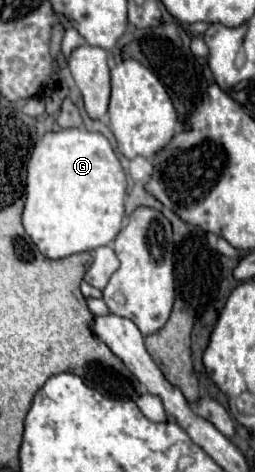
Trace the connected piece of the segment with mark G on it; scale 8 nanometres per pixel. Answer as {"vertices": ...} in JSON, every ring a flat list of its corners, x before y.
{"vertices":[[62,129,40,137,28,161,26,193,24,229,50,259,110,245,122,229,126,175,102,133]]}

